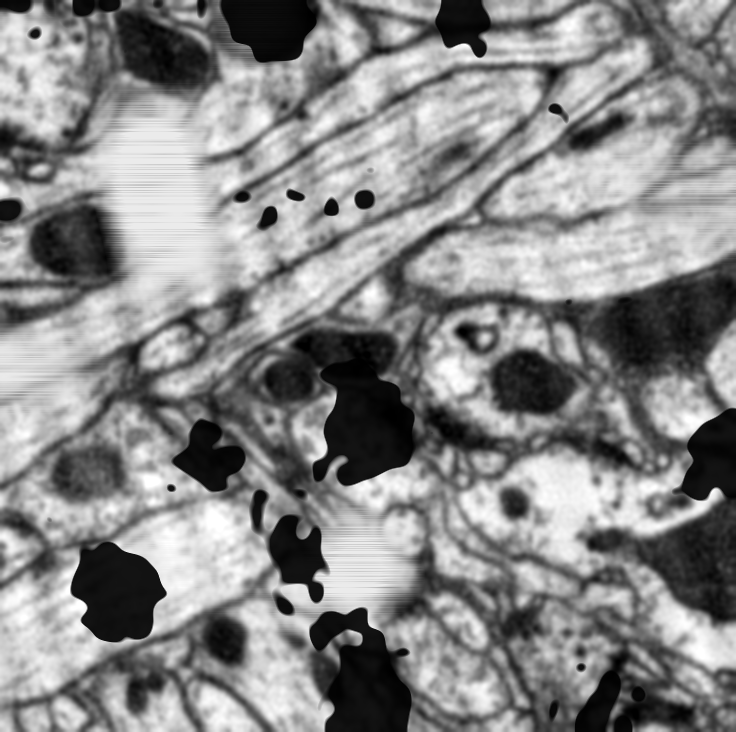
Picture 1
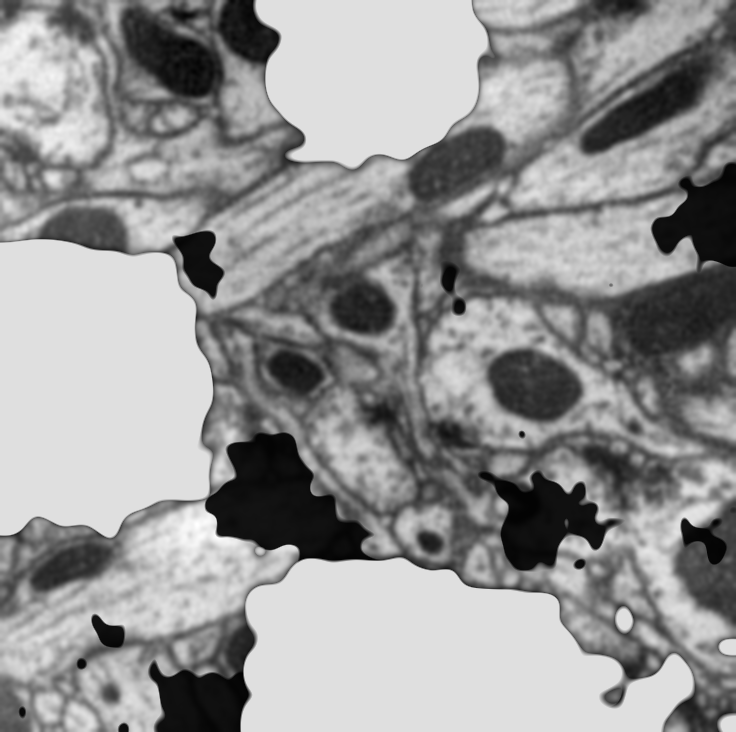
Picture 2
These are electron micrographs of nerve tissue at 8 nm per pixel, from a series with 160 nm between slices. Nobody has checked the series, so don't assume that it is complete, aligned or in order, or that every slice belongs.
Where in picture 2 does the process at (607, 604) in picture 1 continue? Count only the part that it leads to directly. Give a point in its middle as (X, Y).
(626, 589)

